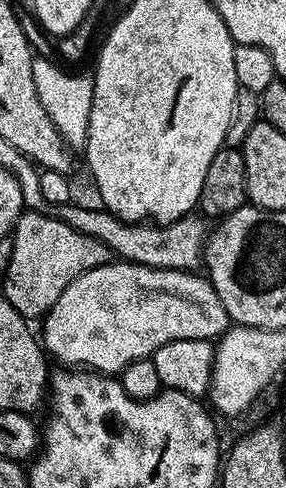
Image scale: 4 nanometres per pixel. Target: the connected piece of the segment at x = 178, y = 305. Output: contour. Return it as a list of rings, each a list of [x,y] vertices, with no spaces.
[[[112,260],[93,268],[89,272],[85,272],[81,276],[77,276],[77,280],[73,280],[73,284],[69,284],[69,288],[65,288],[61,292],[61,296],[57,298],[57,303],[49,310],[44,317],[43,334],[41,330],[41,340],[50,356],[54,356],[61,360],[60,362],[67,368],[86,368],[92,372],[98,372],[108,376],[119,376],[126,366],[133,364],[142,358],[151,358],[156,352],[157,348],[161,348],[165,344],[169,344],[173,340],[215,340],[222,336],[229,329],[229,319],[225,312],[225,304],[221,304],[221,296],[217,296],[217,292],[211,286],[210,281],[206,277],[200,276],[195,272],[188,272],[185,270],[163,270],[161,267],[143,266],[141,263],[133,263],[122,260]]]

